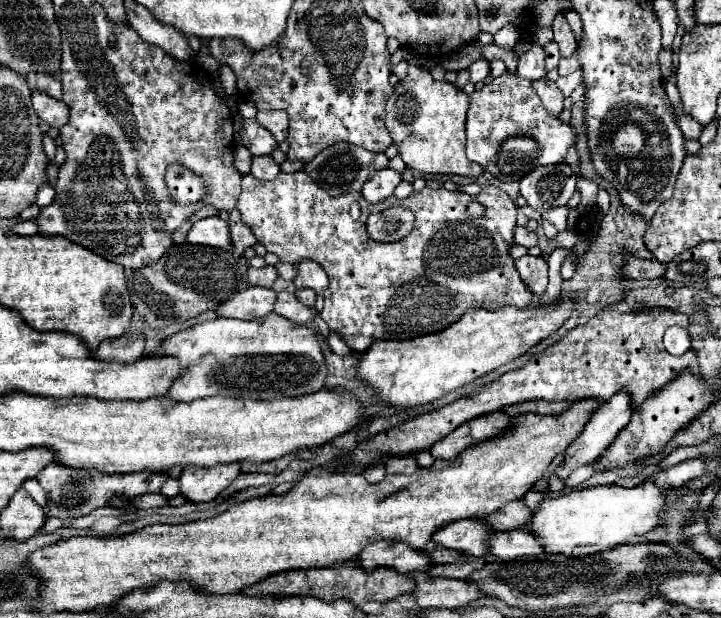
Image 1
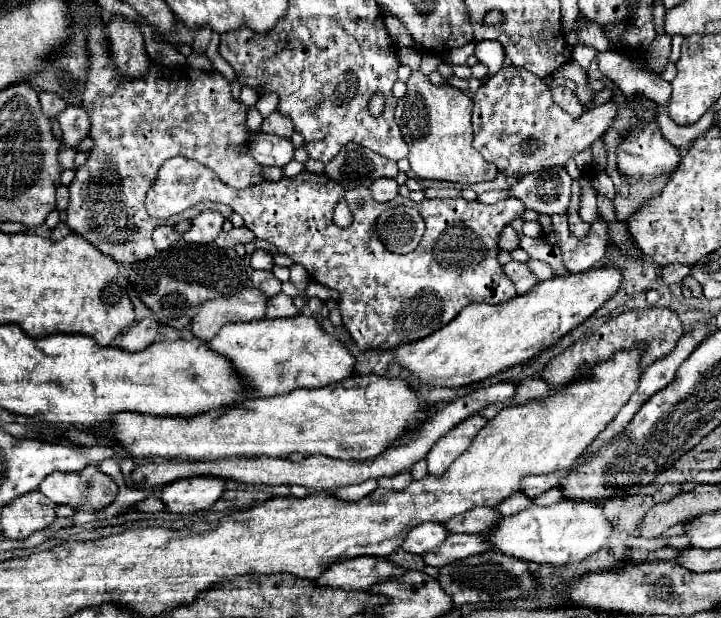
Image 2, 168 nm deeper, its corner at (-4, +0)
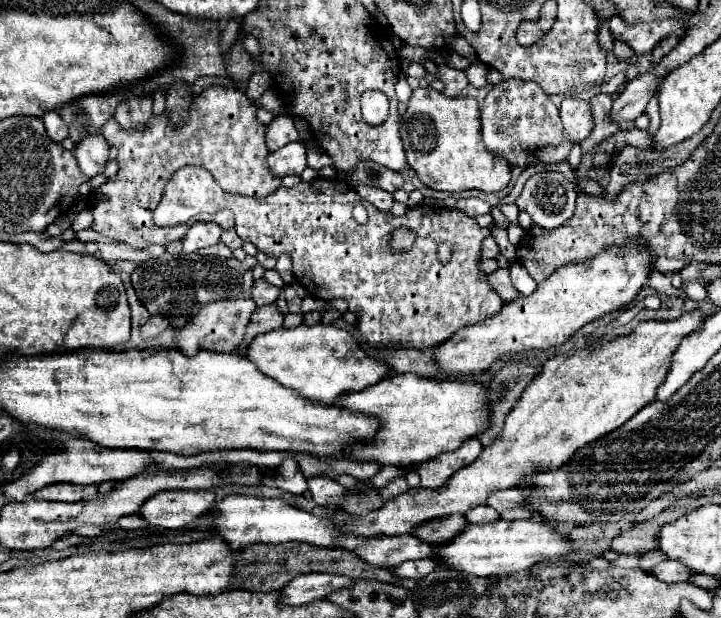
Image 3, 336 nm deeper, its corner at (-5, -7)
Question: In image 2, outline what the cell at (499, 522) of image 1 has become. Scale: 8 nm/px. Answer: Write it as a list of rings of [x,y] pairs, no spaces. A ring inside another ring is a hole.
[[[473,508],[445,522],[445,528],[451,534],[487,534],[491,526],[499,520],[499,512],[493,508]]]

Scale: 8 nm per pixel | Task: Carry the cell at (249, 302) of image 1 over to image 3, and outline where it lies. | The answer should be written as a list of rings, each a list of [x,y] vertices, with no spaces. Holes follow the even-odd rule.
[[[230,297],[216,303],[208,303],[198,311],[198,315],[190,323],[186,323],[182,331],[176,331],[176,347],[186,355],[196,355],[202,349],[218,353],[234,353],[246,335],[246,327],[254,311],[256,303],[250,297]]]

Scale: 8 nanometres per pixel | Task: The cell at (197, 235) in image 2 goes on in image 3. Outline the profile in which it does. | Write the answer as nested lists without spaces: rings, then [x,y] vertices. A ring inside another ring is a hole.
[[[204,221],[192,223],[186,237],[182,239],[184,253],[194,253],[198,249],[216,245],[220,241],[220,235],[222,235],[222,227],[218,223],[204,223]]]

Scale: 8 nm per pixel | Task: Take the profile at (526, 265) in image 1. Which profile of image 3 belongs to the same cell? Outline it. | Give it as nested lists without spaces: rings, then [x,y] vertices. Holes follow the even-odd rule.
[[[498,269],[498,271],[490,273],[490,275],[488,275],[488,281],[490,281],[490,285],[494,287],[494,291],[498,291],[498,295],[500,295],[506,303],[520,297],[518,289],[512,285],[510,271],[508,271],[508,269]]]

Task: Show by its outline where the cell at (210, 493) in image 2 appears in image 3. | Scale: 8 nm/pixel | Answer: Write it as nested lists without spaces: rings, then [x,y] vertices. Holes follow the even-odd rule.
[[[160,491],[144,503],[140,515],[152,527],[180,529],[210,511],[214,501],[212,491]]]

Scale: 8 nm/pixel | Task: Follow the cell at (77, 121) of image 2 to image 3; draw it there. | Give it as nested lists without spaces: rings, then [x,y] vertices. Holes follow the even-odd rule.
[[[86,135],[74,145],[74,157],[86,177],[102,173],[108,161],[108,143],[102,135]]]

